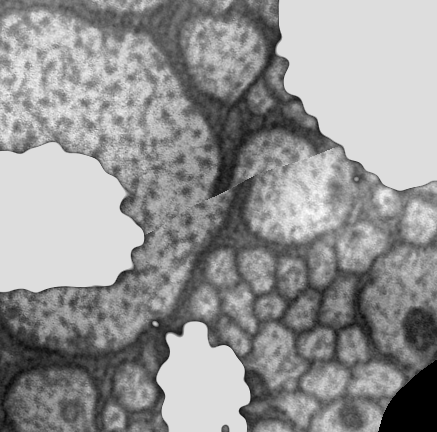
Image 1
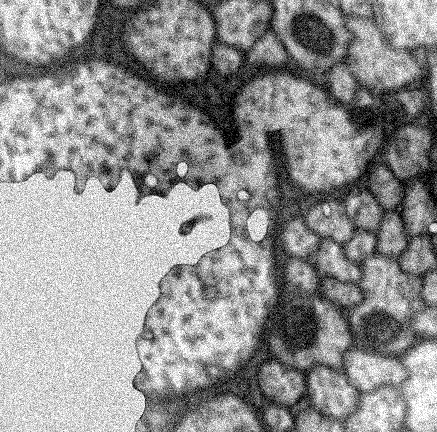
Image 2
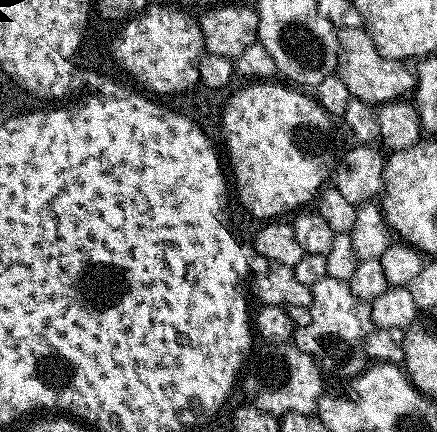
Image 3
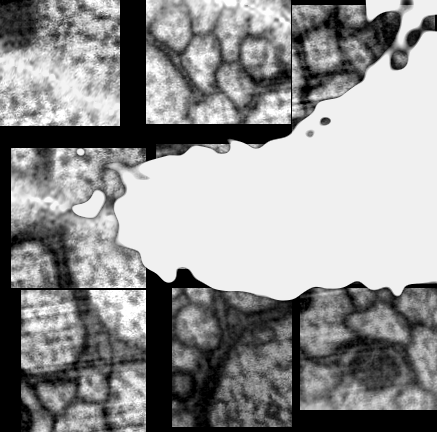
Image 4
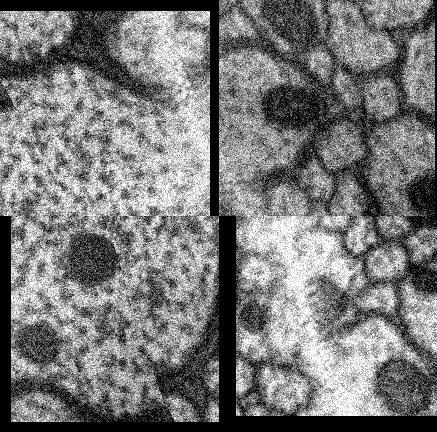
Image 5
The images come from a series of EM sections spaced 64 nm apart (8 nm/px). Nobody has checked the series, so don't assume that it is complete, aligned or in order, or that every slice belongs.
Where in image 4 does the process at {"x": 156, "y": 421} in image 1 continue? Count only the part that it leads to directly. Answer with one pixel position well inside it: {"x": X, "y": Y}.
{"x": 418, "y": 299}

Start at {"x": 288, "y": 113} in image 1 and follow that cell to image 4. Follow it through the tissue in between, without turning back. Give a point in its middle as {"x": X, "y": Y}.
{"x": 56, "y": 395}

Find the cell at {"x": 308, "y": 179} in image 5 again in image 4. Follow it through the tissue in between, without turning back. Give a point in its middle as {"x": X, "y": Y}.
{"x": 232, "y": 78}

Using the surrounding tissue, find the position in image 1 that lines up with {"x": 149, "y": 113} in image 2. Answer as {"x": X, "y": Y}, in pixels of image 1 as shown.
{"x": 166, "y": 108}

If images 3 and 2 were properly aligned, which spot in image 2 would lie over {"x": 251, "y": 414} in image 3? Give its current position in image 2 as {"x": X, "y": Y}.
{"x": 276, "y": 369}

